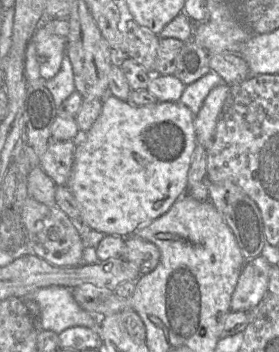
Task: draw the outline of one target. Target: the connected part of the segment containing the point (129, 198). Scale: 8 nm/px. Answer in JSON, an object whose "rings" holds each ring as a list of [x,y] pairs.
{"rings":[[[112,94],[100,100],[102,110],[99,117],[77,141],[67,186],[79,205],[81,230],[128,237],[144,224],[165,214],[187,192],[188,171],[196,147],[195,116],[180,101],[135,106]]]}

